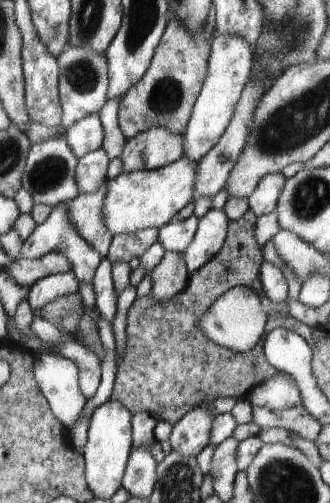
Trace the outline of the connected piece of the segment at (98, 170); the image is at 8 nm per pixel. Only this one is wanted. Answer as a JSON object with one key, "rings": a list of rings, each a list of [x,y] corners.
{"rings":[[[103,148],[79,159],[74,175],[79,194],[93,193],[104,184],[109,161]]]}

